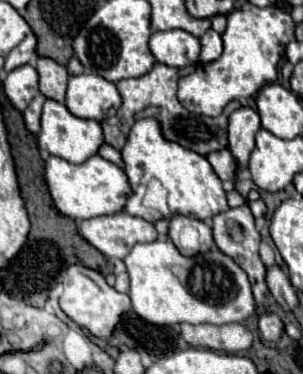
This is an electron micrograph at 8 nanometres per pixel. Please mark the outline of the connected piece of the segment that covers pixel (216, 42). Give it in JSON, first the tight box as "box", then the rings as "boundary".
{"box":[201,30,223,64],"boundary":[[[207,30],[201,36],[201,62],[205,64],[211,60],[217,60],[221,56],[221,50],[223,50],[221,36],[215,30]]]}

